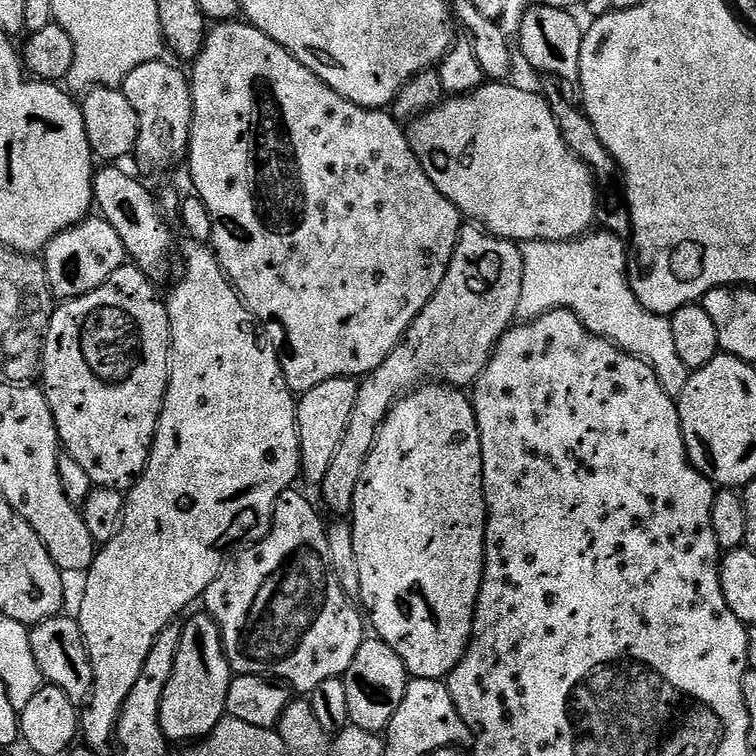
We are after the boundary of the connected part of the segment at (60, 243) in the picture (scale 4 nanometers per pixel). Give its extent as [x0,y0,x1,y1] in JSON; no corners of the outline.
[42,214,126,302]

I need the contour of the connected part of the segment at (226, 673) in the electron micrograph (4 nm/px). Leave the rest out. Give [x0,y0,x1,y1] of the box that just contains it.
[160,610,234,746]

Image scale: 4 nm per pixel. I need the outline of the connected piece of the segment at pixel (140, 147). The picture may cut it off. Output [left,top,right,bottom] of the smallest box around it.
[122,59,192,172]

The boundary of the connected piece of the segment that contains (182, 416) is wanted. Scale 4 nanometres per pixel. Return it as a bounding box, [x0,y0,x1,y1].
[78,242,301,750]

